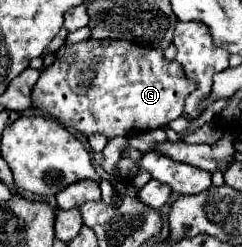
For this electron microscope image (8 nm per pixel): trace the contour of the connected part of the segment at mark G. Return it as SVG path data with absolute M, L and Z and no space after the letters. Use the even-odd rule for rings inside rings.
M82 40L76 44L64 44L56 52L56 60L42 68L36 86L32 88L32 108L52 116L62 126L72 128L84 136L104 134L106 138L132 136L138 132L154 130L184 114L186 96L196 88L194 80L182 72L176 60L166 60L158 48L144 48L128 40Z

